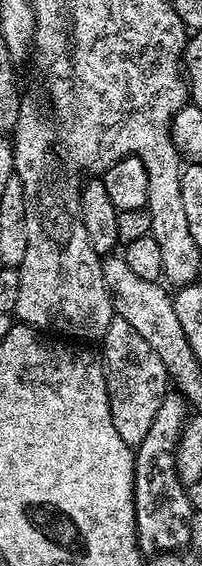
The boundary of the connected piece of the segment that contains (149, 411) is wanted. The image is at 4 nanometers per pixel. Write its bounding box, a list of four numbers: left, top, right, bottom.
[101,317,169,447]

